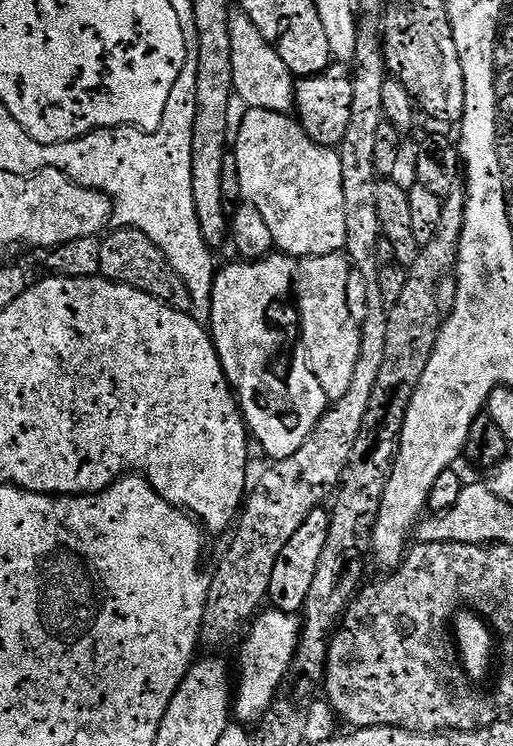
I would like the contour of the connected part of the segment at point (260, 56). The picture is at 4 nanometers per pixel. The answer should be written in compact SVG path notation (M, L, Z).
M242 10L231 13L229 18L230 54L233 60L233 86L235 95L245 100L248 108L261 108L271 112L293 111L296 94L294 77L288 71L286 62L278 58L278 54L262 38L258 26Z

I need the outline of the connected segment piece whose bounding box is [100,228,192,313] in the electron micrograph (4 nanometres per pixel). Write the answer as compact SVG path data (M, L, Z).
M116 228L100 240L100 276L142 290L179 312L192 311L190 290L186 290L182 278L168 265L168 259L161 254L158 246L154 246L154 242L150 242L150 238L137 228Z

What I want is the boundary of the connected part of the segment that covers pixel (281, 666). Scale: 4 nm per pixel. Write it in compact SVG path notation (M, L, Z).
M264 610L247 629L248 637L240 648L240 676L238 672L234 684L234 716L241 725L255 725L272 705L272 699L276 697L276 691L280 689L280 683L296 653L301 627L301 621L295 615Z

